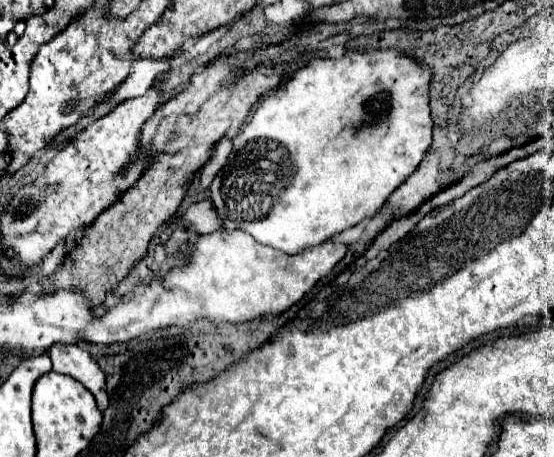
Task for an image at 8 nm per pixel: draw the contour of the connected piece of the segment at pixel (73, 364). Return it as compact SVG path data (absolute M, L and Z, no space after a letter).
M56 343L50 347L50 359L54 371L62 375L70 375L76 381L80 381L96 397L98 409L104 411L104 407L108 405L104 373L100 371L98 363L90 357L88 351L80 349L78 345Z

